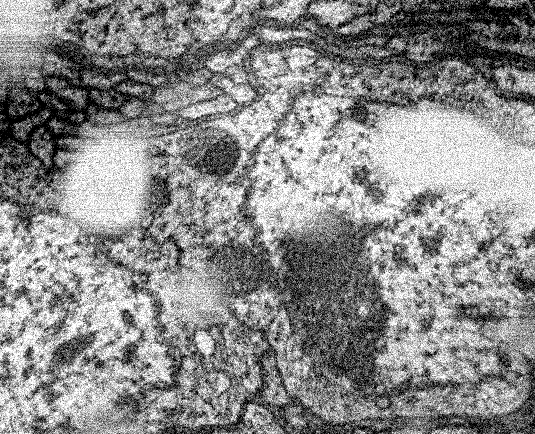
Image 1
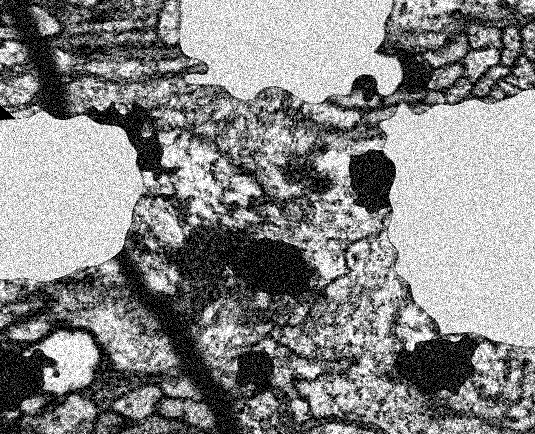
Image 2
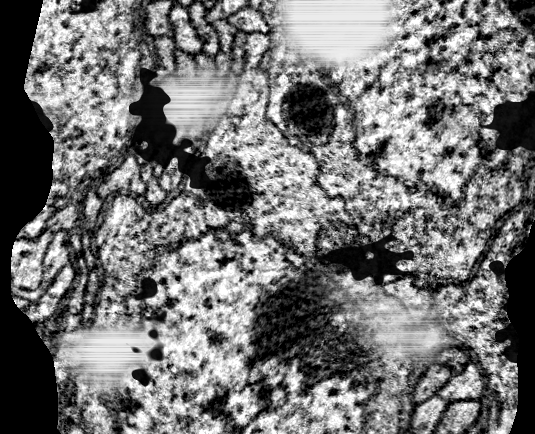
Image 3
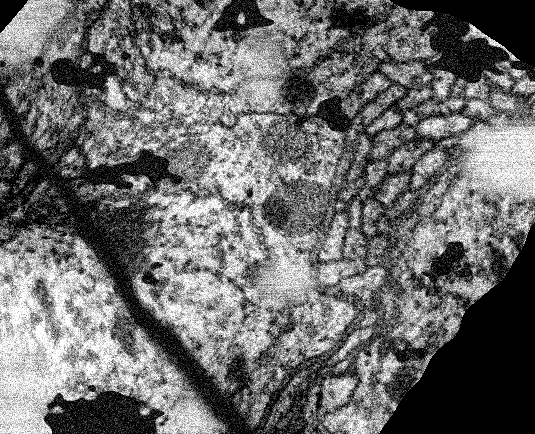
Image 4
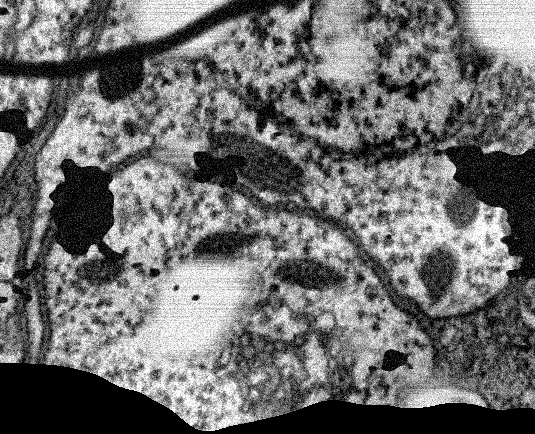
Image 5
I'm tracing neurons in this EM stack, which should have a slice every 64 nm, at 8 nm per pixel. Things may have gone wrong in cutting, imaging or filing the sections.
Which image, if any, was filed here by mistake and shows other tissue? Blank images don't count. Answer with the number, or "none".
5

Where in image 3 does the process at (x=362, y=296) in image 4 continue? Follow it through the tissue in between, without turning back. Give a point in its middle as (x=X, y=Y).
(x=128, y=176)

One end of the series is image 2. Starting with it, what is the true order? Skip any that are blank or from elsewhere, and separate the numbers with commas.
2, 3, 1, 4

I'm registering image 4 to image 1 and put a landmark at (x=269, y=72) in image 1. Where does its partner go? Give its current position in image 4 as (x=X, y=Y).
(x=334, y=308)

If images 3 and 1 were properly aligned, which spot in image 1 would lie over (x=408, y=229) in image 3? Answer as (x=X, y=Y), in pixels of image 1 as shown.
(x=205, y=339)

